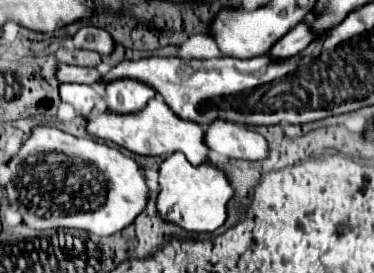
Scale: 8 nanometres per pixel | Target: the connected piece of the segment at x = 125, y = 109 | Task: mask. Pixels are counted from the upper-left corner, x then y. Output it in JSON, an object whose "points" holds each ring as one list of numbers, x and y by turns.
{"points":[[116,79,106,85,106,95,108,109,116,113,136,113,156,95,156,91,136,79]]}

